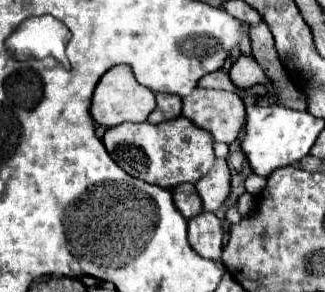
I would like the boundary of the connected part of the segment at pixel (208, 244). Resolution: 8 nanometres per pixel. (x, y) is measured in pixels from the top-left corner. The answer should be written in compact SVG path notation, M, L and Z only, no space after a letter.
M200 213L188 221L188 241L206 259L222 255L222 225L214 213Z

